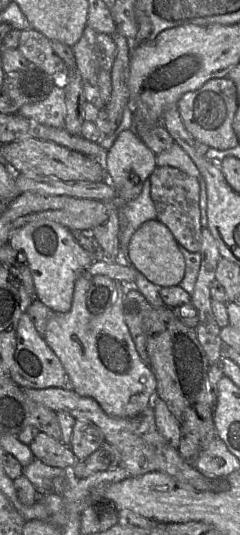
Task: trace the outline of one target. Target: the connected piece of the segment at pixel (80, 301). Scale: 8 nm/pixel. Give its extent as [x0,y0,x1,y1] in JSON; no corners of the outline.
[43,272,156,417]

